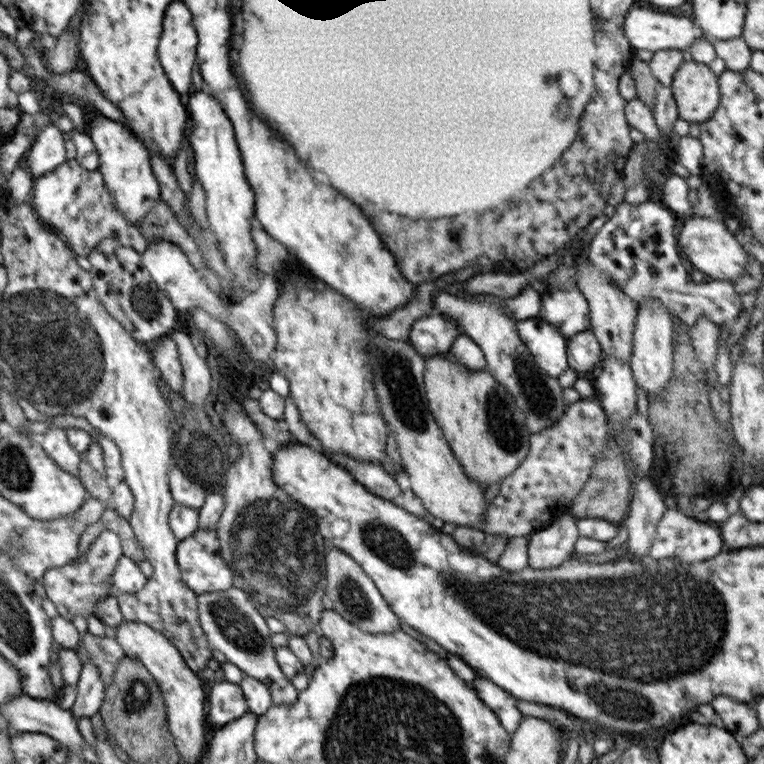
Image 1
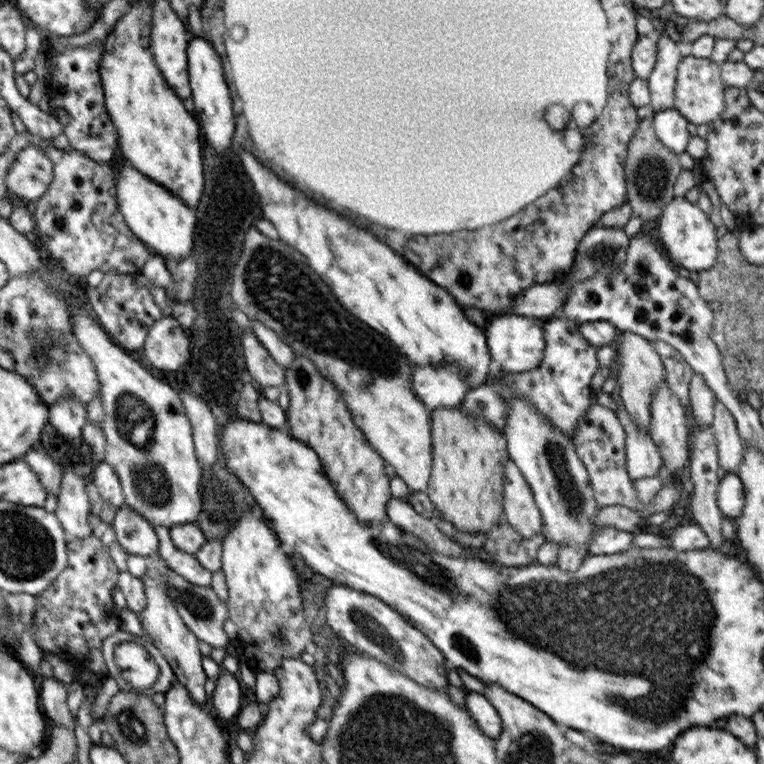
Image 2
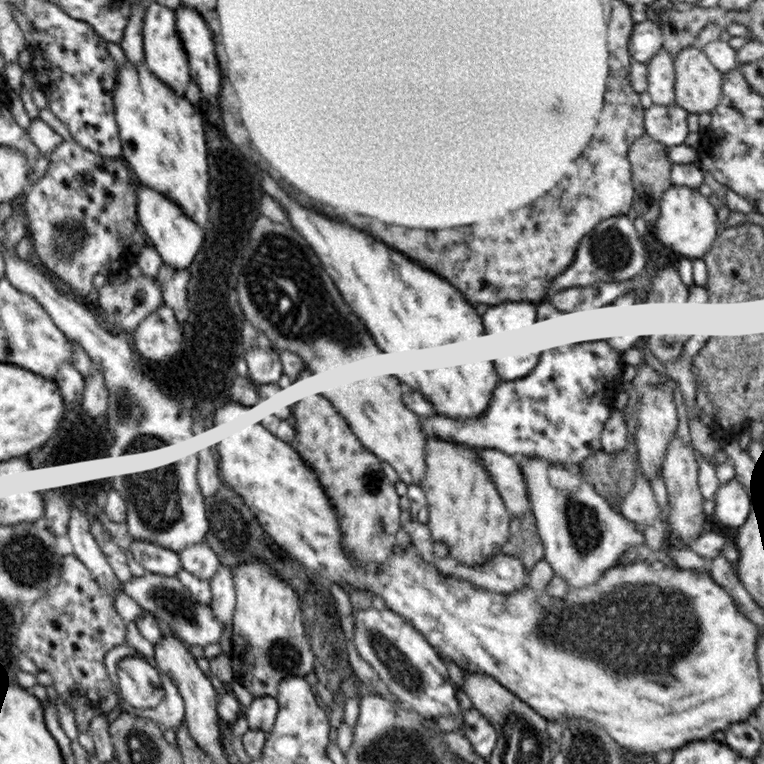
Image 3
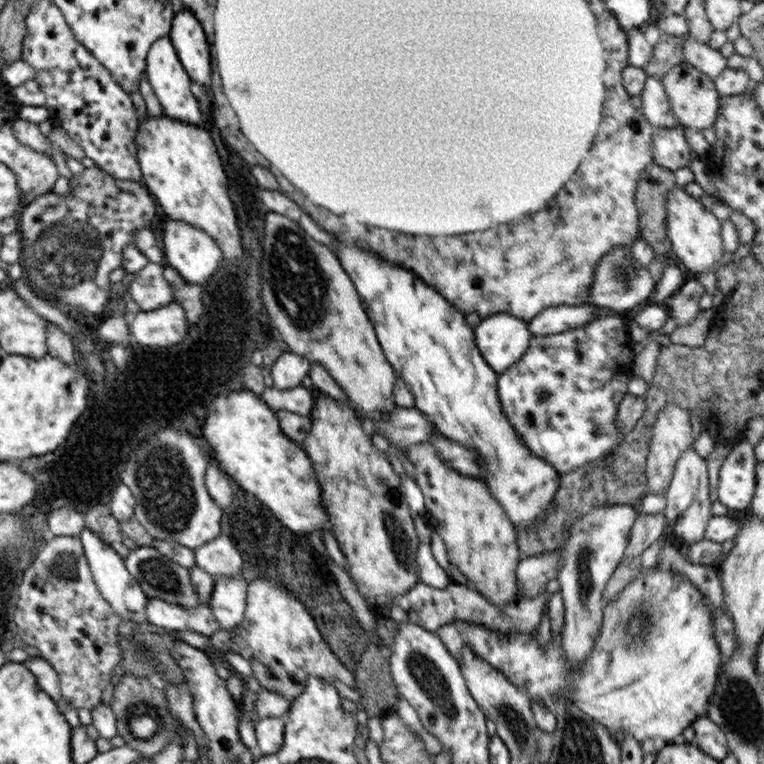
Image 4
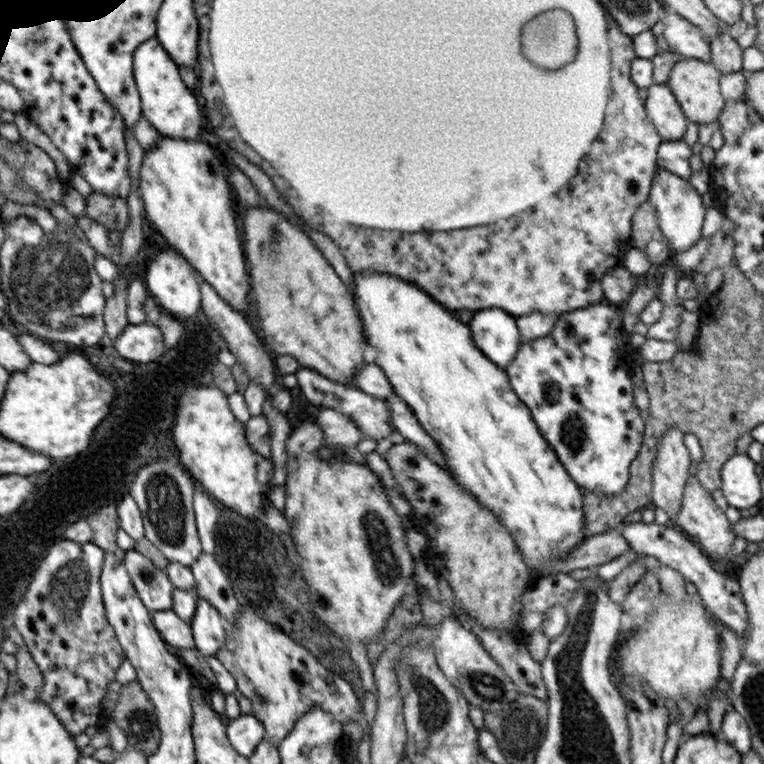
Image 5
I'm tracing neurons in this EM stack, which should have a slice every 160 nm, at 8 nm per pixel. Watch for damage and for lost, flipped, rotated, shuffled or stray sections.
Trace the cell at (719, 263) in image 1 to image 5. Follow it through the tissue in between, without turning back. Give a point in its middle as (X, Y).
(679, 209)

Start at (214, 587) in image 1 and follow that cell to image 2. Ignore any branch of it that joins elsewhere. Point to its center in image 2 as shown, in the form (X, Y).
(186, 565)

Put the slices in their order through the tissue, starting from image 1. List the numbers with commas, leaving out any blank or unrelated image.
1, 2, 3, 4, 5

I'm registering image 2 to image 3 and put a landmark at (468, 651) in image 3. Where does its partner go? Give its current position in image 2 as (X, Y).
(466, 643)

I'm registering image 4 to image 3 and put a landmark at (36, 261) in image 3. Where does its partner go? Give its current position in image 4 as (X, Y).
(40, 258)

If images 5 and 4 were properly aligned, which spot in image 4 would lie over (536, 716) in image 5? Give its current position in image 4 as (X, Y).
(544, 737)

